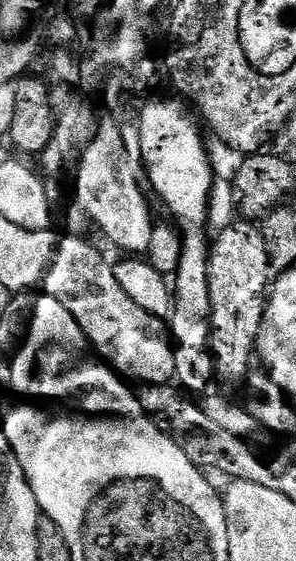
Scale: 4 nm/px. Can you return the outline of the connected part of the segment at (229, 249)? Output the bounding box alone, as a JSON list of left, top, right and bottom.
[207,223,273,385]

